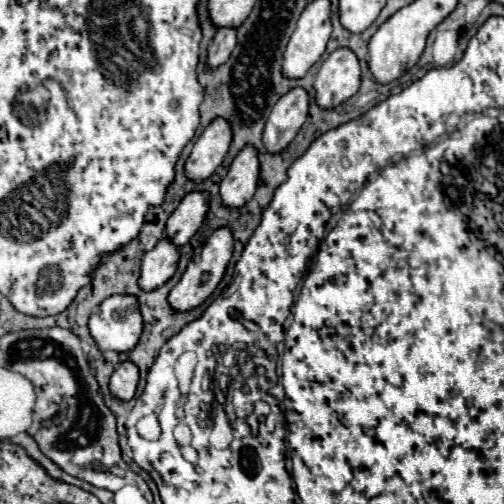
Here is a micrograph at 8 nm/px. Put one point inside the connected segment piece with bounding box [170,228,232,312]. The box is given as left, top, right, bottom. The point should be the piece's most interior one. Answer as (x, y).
(206, 269)

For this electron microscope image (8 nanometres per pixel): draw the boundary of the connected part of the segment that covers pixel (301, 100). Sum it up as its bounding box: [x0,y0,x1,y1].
[262,86,308,152]

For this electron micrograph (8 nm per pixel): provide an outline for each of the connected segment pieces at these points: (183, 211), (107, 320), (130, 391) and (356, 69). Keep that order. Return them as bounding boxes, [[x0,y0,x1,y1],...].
[[166,190,210,246],[90,294,144,352],[110,360,140,400],[316,48,360,108]]

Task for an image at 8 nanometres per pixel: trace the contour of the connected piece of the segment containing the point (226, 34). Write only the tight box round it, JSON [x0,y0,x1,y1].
[208,28,236,68]

